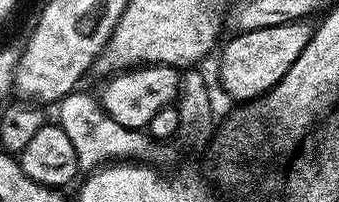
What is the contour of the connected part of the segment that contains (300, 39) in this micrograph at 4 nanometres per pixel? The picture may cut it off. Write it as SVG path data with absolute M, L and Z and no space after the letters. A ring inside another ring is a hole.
M296 19L293 23L272 25L268 29L237 32L233 36L235 39L227 41L226 48L222 51L222 64L218 67L218 79L222 82L223 89L234 99L250 99L246 101L254 101L265 95L278 80L284 77L284 73L288 73L288 69L292 69L296 57L300 57L304 45L308 45L308 41L314 36L314 29L313 22L306 19ZM269 55L274 55L274 67L270 64Z

